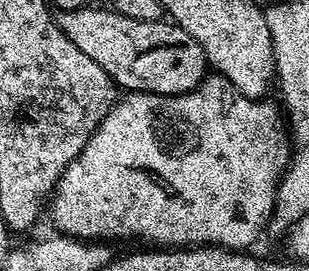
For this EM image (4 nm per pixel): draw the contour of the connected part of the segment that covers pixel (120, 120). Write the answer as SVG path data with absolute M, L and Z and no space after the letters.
M215 72L200 82L199 87L188 94L141 94L127 92L112 106L111 111L101 120L93 136L81 148L81 152L65 168L59 182L49 199L51 222L60 235L84 240L111 240L107 238L140 238L140 243L154 244L159 248L178 248L181 246L224 246L230 250L246 251L255 242L262 230L268 229L275 212L275 191L279 180L289 165L293 153L289 145L289 134L284 119L270 106L270 101L245 97L235 85L222 74Z

